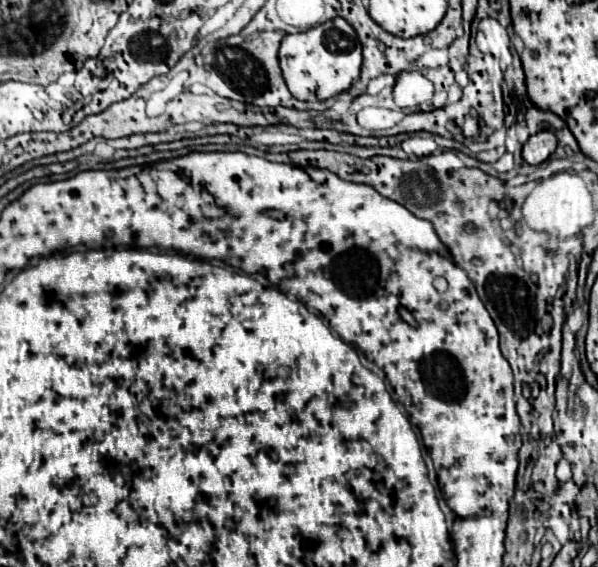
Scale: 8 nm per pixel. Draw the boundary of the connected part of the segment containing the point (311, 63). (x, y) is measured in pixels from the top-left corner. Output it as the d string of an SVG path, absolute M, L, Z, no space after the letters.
M335 17L317 27L311 27L309 31L287 35L279 49L279 61L285 83L295 99L325 101L329 97L349 91L349 87L359 79L359 67L363 57L361 43L353 27L345 19Z

